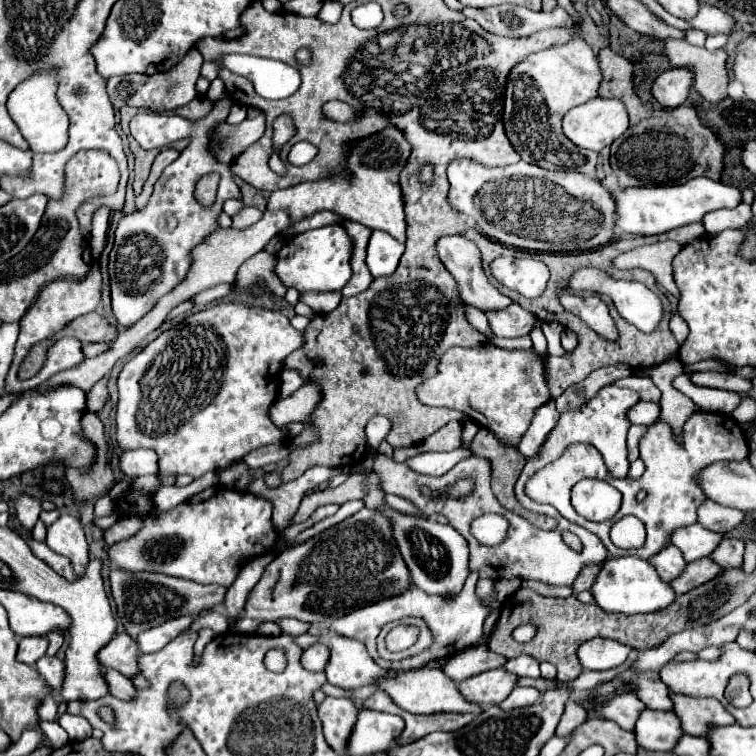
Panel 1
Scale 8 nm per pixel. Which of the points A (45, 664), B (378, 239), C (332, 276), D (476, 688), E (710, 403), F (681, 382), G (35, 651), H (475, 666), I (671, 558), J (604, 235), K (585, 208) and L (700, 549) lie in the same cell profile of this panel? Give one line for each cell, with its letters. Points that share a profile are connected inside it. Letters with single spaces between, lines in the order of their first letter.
A
B
C
D
E F
G
H
I
J K
L

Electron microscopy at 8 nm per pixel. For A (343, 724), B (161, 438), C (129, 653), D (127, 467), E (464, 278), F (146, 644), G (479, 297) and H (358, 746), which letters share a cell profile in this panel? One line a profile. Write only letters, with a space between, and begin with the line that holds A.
A
B
C
D
E G
F
H

